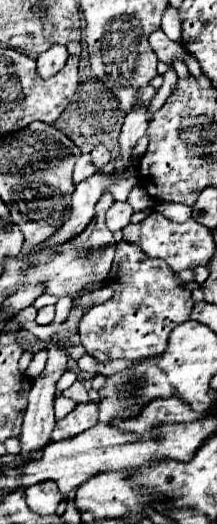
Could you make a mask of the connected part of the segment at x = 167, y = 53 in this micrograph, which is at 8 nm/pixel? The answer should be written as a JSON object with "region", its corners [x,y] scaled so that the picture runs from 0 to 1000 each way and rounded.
{"region":[[[737,55],[691,67],[691,90],[700,90],[700,97],[719,101],[728,116],[774,120],[774,124],[783,124],[802,113],[848,113],[848,109],[857,109],[857,94],[848,94],[839,86],[820,86],[820,82],[783,78],[783,74],[756,67],[756,59],[737,59]]]}

